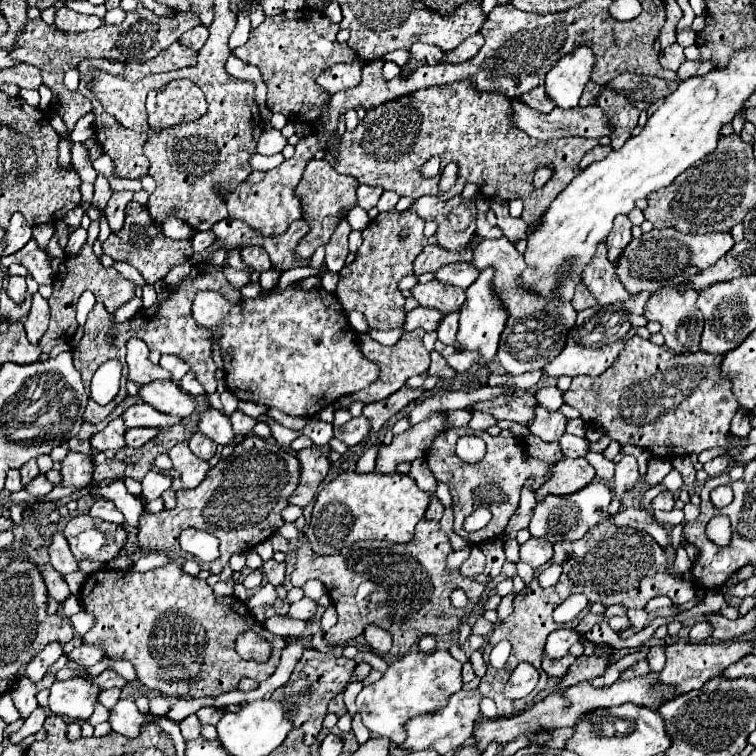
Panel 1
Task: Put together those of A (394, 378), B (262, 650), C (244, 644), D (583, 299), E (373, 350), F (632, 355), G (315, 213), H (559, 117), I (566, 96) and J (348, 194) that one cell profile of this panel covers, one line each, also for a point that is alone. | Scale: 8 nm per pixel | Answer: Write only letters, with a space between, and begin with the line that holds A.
A E
B C
D
F
G J
H
I

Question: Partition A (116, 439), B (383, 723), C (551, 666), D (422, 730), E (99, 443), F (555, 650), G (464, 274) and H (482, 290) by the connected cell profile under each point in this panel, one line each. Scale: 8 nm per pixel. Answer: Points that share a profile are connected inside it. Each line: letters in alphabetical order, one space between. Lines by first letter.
A E
B
C
D
F
G
H

